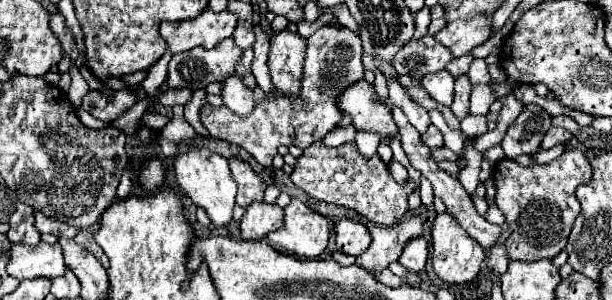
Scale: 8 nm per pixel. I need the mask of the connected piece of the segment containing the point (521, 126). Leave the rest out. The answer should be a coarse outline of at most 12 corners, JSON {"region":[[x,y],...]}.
{"region":[[526,104],[500,146],[508,158],[534,154],[552,116]]}

